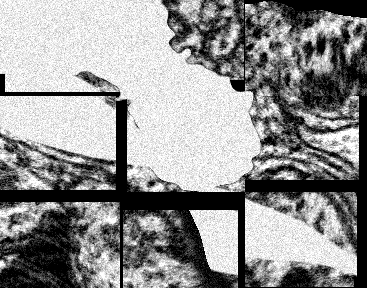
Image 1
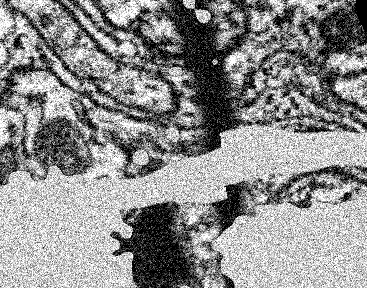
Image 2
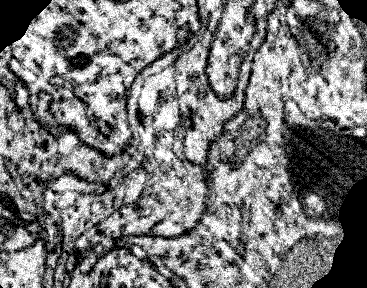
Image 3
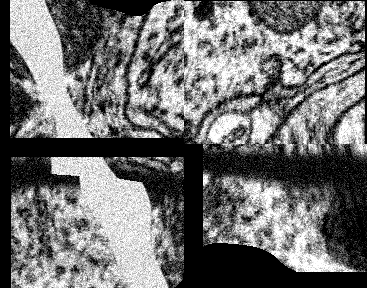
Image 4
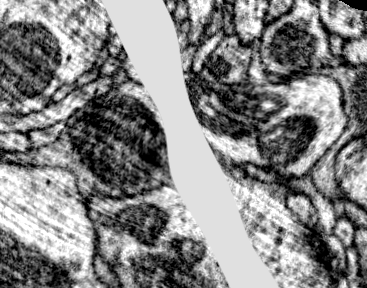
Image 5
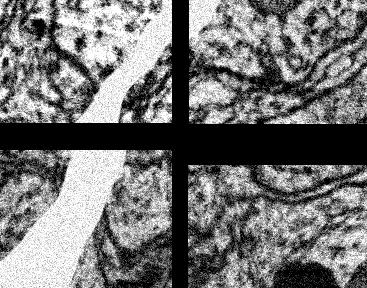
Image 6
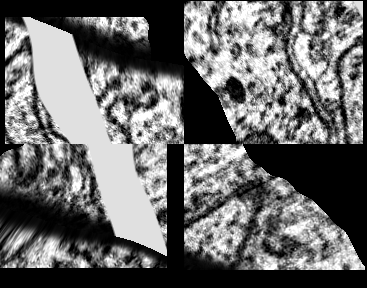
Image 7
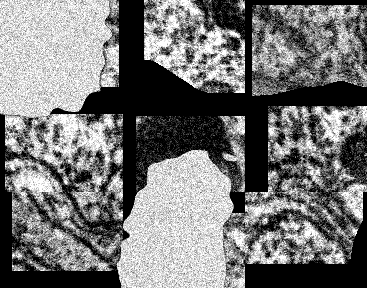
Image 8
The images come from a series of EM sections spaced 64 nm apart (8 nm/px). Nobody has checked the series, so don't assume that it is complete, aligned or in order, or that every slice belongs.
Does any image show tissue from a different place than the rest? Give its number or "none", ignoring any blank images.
5

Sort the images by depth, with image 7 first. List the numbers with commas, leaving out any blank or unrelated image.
7, 4, 6, 8, 3, 2, 1

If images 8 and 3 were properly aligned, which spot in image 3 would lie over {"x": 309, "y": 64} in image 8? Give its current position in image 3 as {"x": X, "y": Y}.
{"x": 256, "y": 268}

